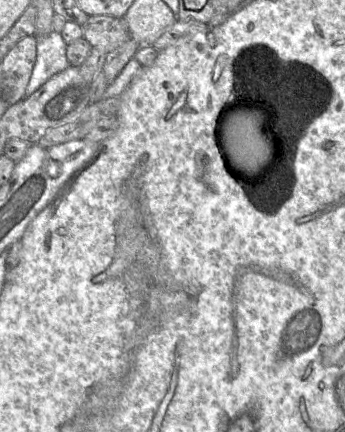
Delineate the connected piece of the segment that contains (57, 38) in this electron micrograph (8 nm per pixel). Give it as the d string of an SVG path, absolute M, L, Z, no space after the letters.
M51 31L37 37L36 62L26 87L28 97L46 83L52 76L70 66L66 56L67 44L61 33Z

